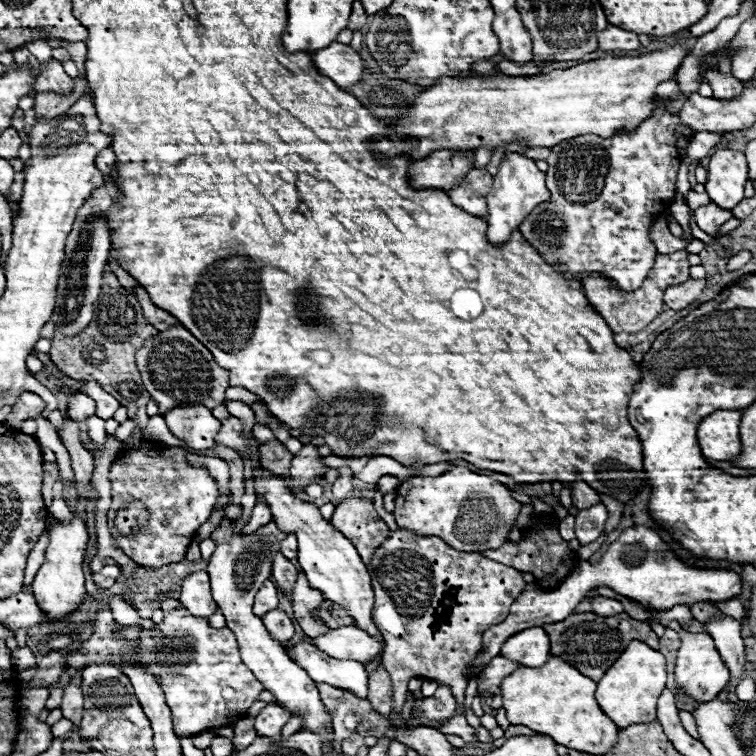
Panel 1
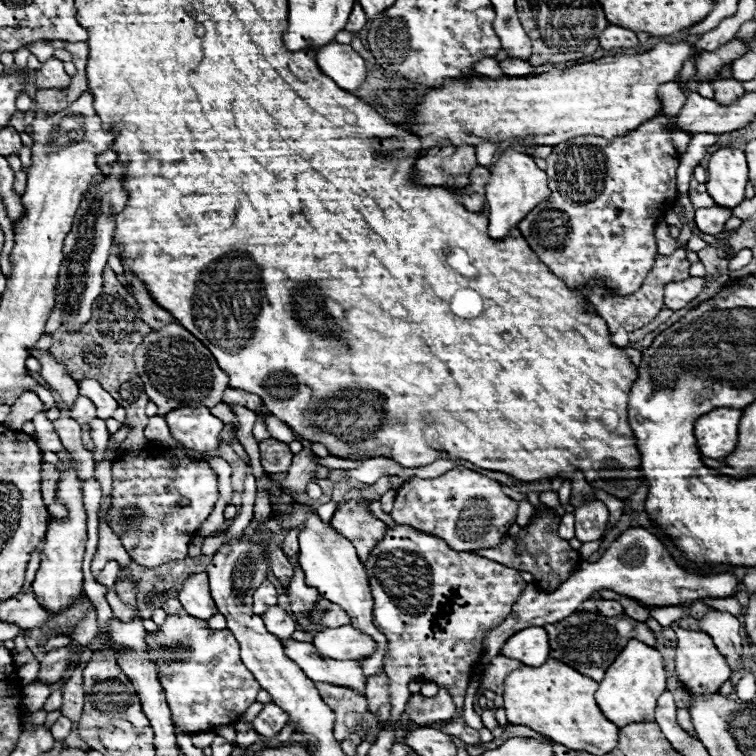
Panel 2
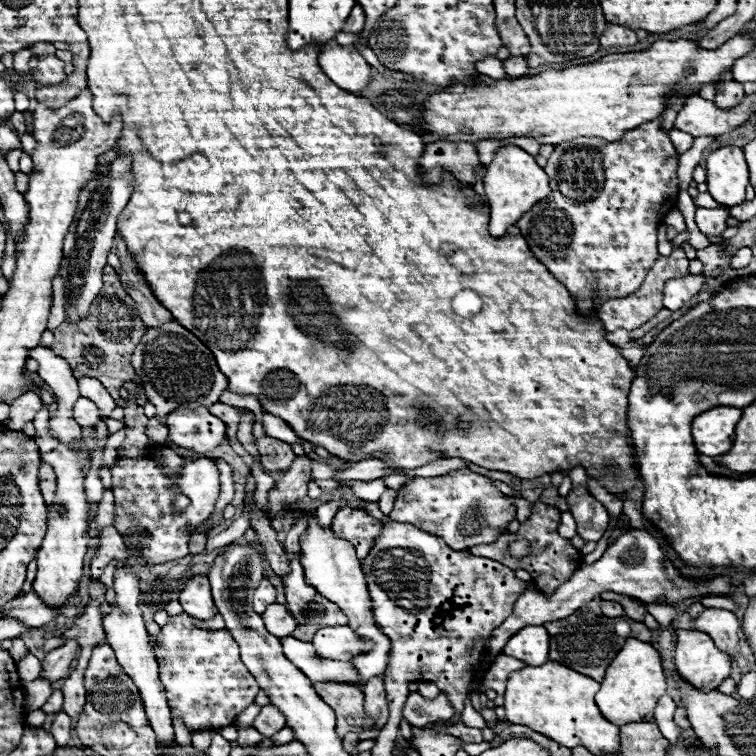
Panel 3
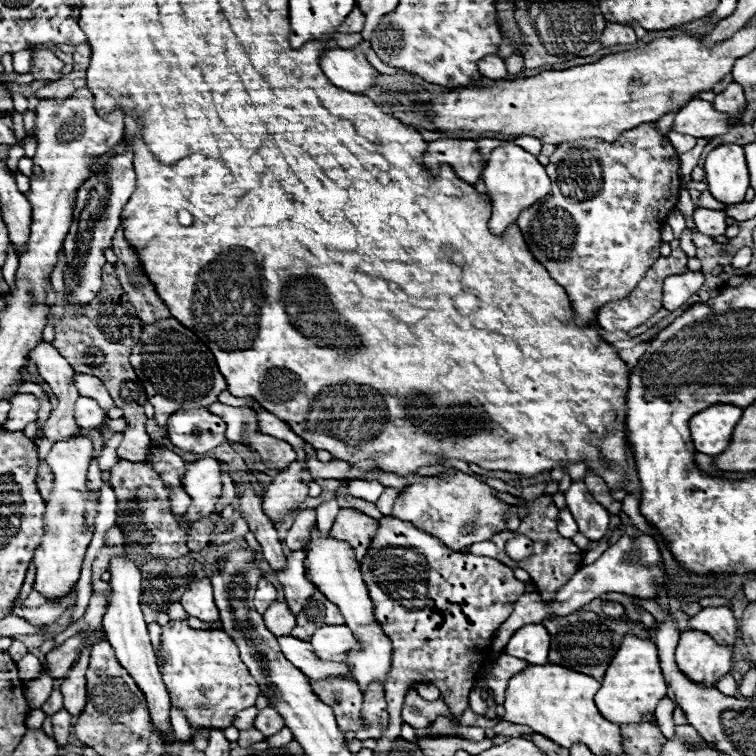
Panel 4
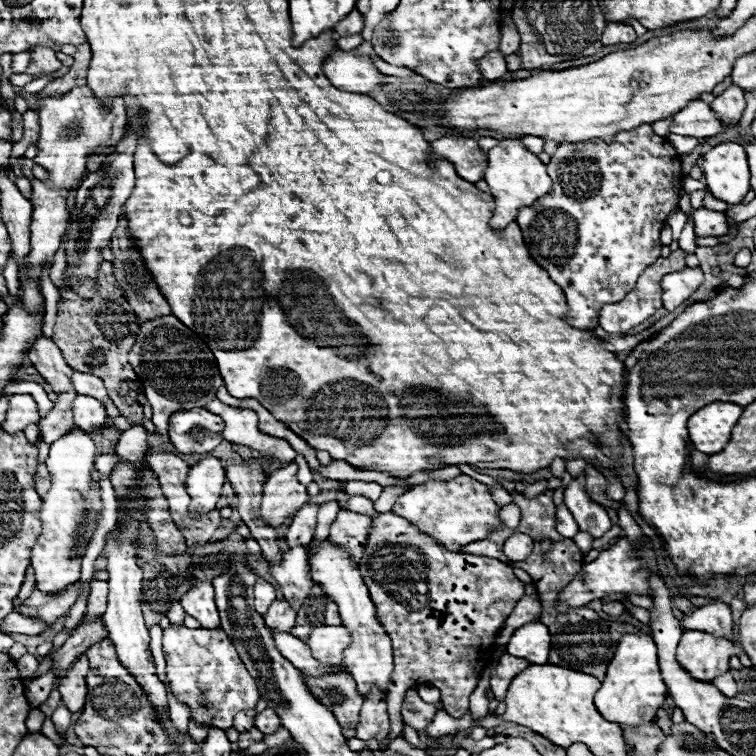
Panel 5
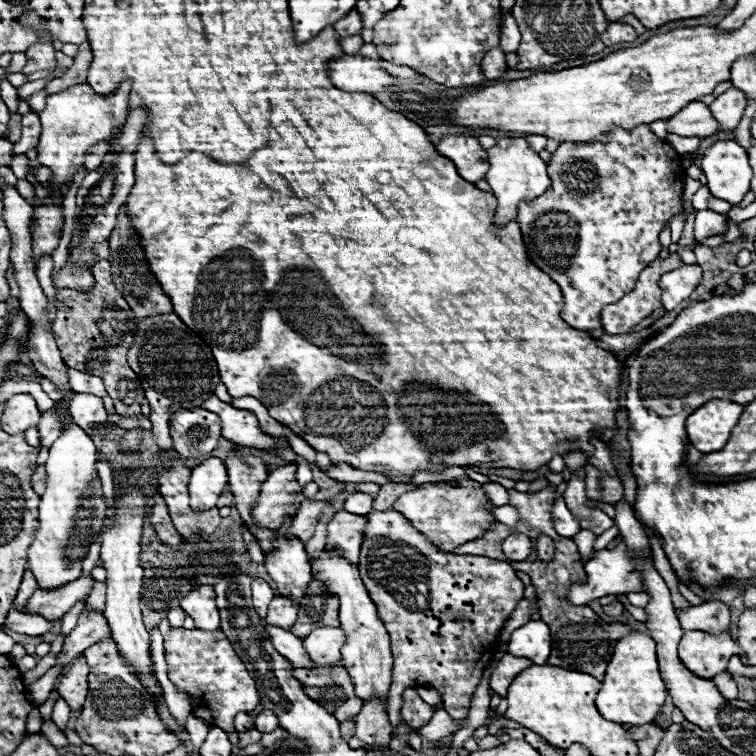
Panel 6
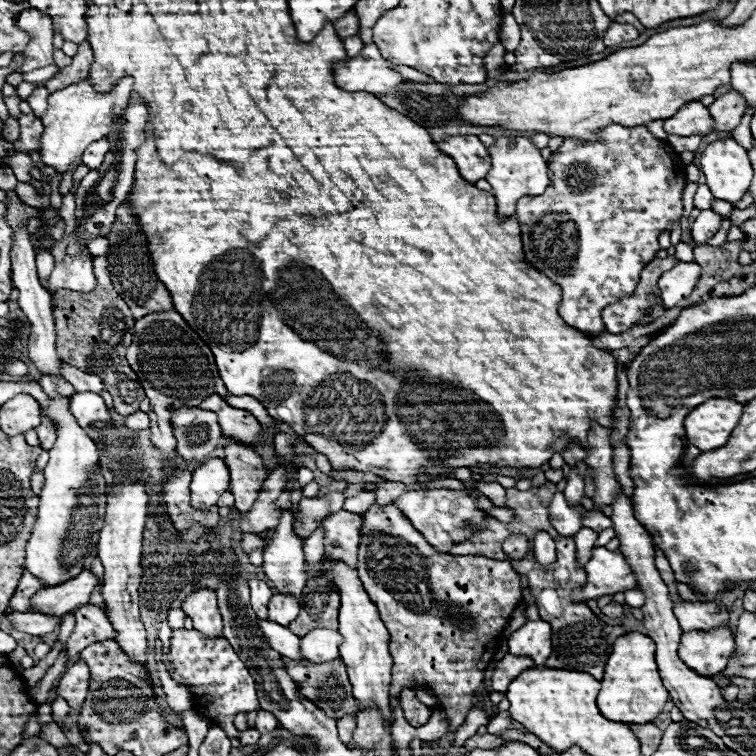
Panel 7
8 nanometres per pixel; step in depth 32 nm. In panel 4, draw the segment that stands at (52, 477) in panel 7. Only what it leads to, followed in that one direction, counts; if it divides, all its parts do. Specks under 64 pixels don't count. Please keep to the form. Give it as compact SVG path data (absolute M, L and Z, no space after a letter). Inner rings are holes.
M76 436L66 442L56 442L54 448L44 458L44 462L54 472L54 490L50 494L50 500L46 502L44 536L40 546L34 550L34 564L36 564L34 588L48 600L60 600L64 598L64 594L76 588L82 570L82 560L92 540L94 516L100 504L90 496L86 488L86 472L92 456L94 456L92 442L86 436Z

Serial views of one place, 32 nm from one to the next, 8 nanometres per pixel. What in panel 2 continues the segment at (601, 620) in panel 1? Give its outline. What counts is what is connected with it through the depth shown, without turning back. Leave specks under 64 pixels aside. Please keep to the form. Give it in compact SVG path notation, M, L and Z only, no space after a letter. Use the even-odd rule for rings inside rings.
M572 614L566 620L548 624L544 628L550 636L550 656L562 660L564 664L576 668L578 672L582 672L584 676L596 682L604 678L604 672L616 660L616 656L624 650L628 640L640 640L640 642L646 642L648 646L656 646L656 636L646 626L646 622L632 620L626 614L620 614L616 618L606 618L596 614Z

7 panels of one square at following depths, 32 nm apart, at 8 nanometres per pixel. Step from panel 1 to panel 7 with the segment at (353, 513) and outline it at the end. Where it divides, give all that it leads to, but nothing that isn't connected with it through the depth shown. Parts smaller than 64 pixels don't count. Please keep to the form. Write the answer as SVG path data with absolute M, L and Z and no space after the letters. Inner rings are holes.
M340 510L324 520L324 554L356 568L360 546L360 514Z

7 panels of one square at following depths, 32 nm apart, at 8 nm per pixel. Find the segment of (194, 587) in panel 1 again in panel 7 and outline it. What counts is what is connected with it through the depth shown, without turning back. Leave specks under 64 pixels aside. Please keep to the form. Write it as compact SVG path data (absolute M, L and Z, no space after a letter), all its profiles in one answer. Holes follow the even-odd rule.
M200 588L198 592L190 594L182 602L182 610L186 616L194 620L194 628L208 634L218 636L222 634L222 618L216 606L216 592L210 588Z

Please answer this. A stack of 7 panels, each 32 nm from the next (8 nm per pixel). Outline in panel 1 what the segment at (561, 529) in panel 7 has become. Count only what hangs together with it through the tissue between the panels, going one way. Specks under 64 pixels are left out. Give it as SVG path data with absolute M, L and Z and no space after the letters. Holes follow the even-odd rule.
M566 516L562 522L560 522L560 536L564 540L574 540L576 534L574 534L574 516Z

